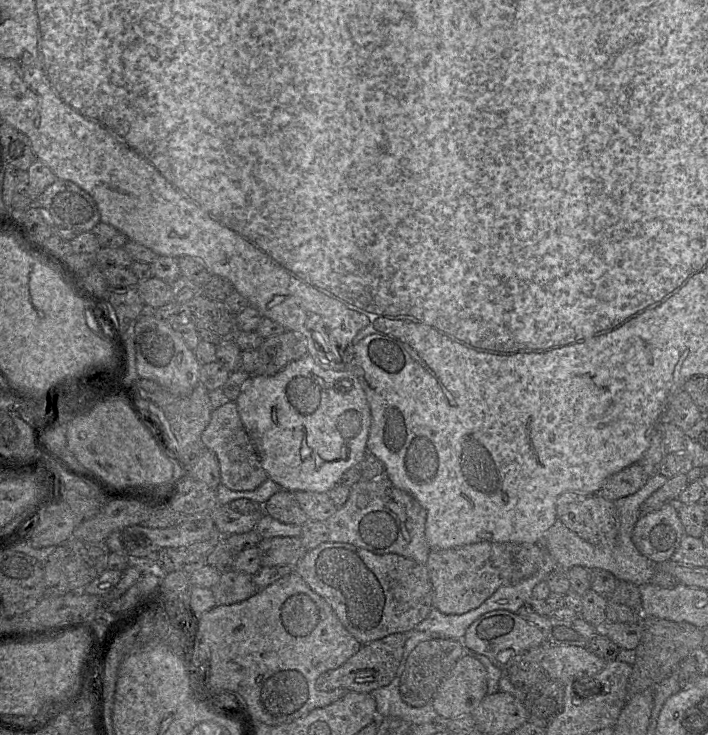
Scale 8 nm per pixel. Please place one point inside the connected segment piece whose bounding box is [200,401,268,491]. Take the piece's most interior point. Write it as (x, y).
(240, 468)

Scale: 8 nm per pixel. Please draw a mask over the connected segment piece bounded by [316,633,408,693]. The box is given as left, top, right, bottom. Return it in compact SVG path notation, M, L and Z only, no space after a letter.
M398 633L362 645L342 666L322 674L317 679L317 688L321 691L345 689L354 693L372 693L378 688L387 686L396 675L407 639L408 633Z

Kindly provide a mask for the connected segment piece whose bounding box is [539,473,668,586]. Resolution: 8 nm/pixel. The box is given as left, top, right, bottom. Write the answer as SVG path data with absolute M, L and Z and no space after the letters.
M657 473L650 477L646 484L636 493L621 498L617 501L619 530L612 545L595 545L589 543L571 531L561 521L556 523L546 532L539 545L541 545L554 559L557 567L562 570L569 570L573 567L583 567L589 571L605 570L613 574L619 582L630 582L637 586L650 583L658 572L658 564L652 562L642 555L632 541L634 526L641 516L642 504L668 479Z

